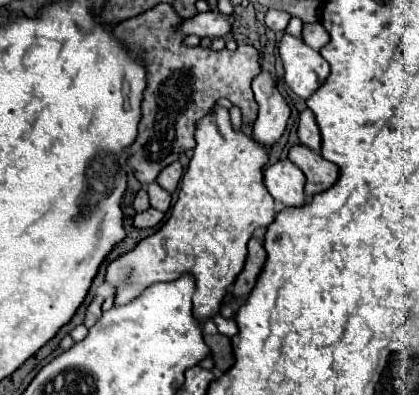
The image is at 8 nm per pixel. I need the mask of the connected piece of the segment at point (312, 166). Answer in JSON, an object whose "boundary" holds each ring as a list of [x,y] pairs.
{"boundary":[[[304,144],[292,146],[288,158],[298,168],[302,168],[302,172],[306,176],[306,186],[304,186],[306,200],[310,200],[314,194],[330,188],[338,180],[338,166],[334,162],[328,162],[326,158],[322,158],[322,154],[310,150]]]}

